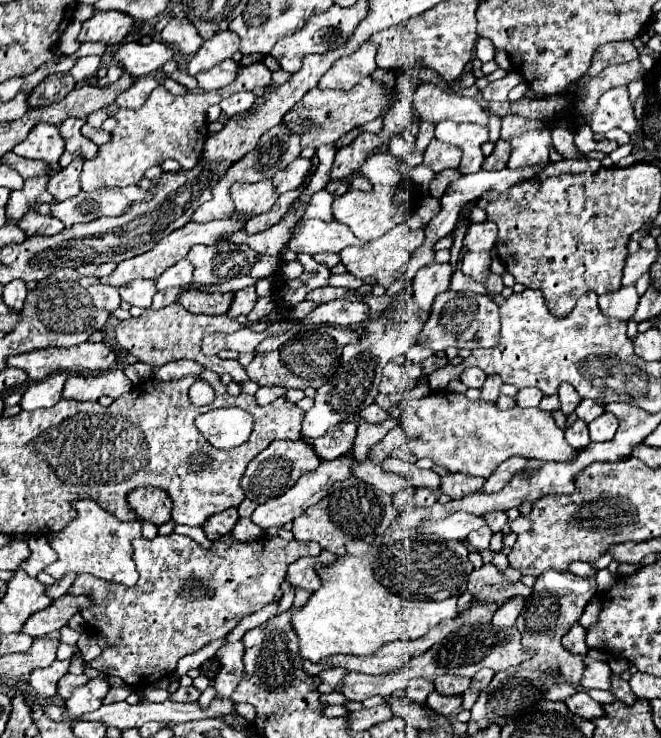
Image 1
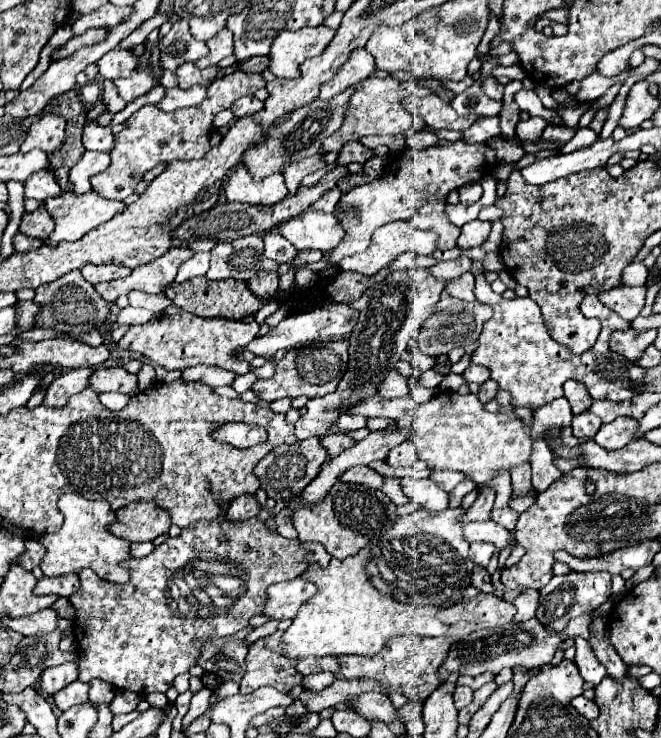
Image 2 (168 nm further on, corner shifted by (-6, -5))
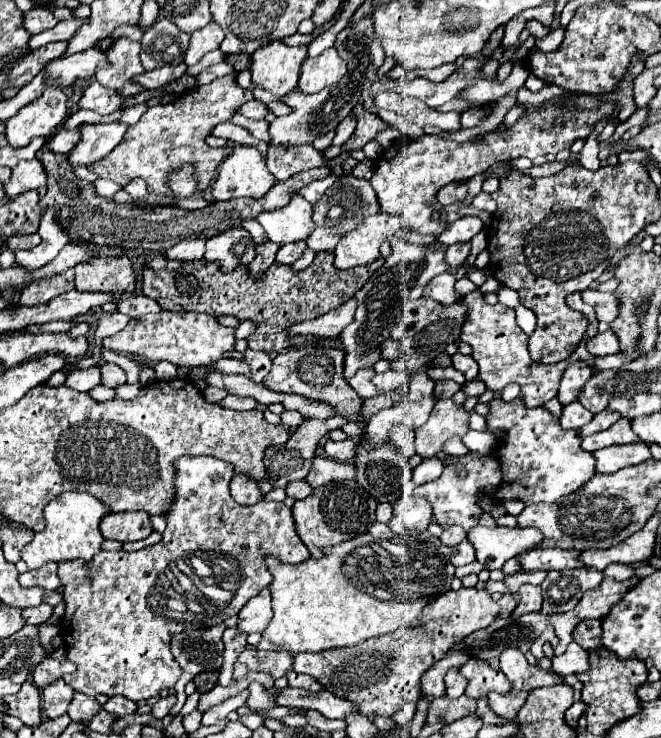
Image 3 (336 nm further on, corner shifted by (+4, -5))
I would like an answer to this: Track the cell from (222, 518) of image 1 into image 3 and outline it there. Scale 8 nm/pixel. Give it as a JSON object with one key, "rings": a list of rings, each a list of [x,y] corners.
{"rings":[[[234,476],[230,482],[230,494],[232,498],[242,506],[252,506],[262,500],[262,492],[258,488],[258,482],[246,478],[246,476]]]}

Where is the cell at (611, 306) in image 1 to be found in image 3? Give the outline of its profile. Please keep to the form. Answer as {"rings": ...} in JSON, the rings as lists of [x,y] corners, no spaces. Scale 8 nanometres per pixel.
{"rings":[[[586,290],[582,292],[582,300],[594,306],[596,316],[600,322],[612,322],[620,314],[620,298],[614,292],[600,292],[600,290]]]}

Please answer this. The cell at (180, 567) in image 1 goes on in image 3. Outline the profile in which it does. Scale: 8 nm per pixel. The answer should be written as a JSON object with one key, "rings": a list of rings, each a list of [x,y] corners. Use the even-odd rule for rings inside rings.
{"rings":[[[182,456],[176,460],[176,468],[176,496],[170,514],[166,516],[168,526],[158,544],[138,552],[100,552],[90,562],[90,568],[84,568],[82,560],[72,560],[68,564],[58,566],[58,576],[62,580],[62,586],[66,586],[66,620],[62,620],[62,638],[66,644],[68,660],[72,660],[78,666],[78,670],[74,674],[66,674],[64,680],[82,694],[120,694],[138,702],[158,696],[160,690],[174,688],[182,674],[178,662],[170,652],[170,640],[174,634],[216,626],[224,622],[228,616],[238,614],[242,606],[260,592],[260,588],[272,582],[272,574],[266,568],[265,556],[274,556],[290,564],[300,564],[302,560],[310,558],[310,550],[298,538],[294,530],[294,520],[290,516],[290,508],[286,508],[284,502],[258,502],[254,506],[240,506],[234,502],[234,498],[228,492],[228,484],[234,476],[230,464],[212,456]],[[192,554],[206,560],[208,566],[214,570],[214,576],[222,580],[220,588],[226,592],[226,598],[210,600],[212,596],[206,596],[202,590],[196,596],[176,592],[176,588],[168,580],[168,564]]]}

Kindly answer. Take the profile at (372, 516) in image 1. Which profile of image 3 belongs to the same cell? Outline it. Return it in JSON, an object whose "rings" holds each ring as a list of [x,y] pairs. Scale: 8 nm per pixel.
{"rings":[[[334,482],[320,486],[308,498],[298,500],[292,506],[292,518],[296,524],[296,532],[300,540],[308,546],[310,554],[314,558],[322,558],[326,546],[352,540],[358,534],[366,532],[368,526],[376,520],[374,518],[376,506],[378,506],[376,500],[370,494],[362,492],[356,482]]]}

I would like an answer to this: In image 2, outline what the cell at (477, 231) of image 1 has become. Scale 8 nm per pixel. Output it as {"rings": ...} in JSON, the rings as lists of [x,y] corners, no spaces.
{"rings":[[[472,220],[472,222],[468,222],[468,224],[462,226],[462,234],[458,236],[458,246],[462,250],[480,246],[488,238],[488,234],[490,234],[490,222]]]}

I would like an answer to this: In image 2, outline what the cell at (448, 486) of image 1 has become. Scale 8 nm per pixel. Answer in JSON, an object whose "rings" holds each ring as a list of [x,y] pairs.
{"rings":[[[434,470],[430,474],[430,480],[434,480],[442,490],[452,492],[452,488],[464,480],[462,472],[452,472],[452,470]]]}

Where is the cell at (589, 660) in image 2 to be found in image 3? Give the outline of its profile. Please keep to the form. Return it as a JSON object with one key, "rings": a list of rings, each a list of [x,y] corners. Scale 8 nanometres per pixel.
{"rings":[[[570,642],[564,654],[552,658],[552,670],[558,672],[560,676],[584,674],[584,672],[590,670],[588,652],[586,652],[582,646],[578,646],[576,642]]]}

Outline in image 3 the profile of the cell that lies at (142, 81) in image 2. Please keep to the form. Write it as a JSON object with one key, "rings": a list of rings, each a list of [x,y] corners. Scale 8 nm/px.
{"rings":[[[128,38],[114,40],[112,48],[106,52],[106,64],[98,66],[98,72],[94,74],[96,80],[112,90],[124,88],[126,82],[132,82],[134,76],[144,72],[144,66],[138,58],[140,44],[132,42]]]}

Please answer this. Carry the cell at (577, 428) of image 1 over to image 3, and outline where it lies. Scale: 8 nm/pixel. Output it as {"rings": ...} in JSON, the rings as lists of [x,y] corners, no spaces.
{"rings":[[[574,402],[574,404],[564,406],[564,412],[560,416],[560,426],[564,430],[578,430],[584,424],[588,424],[592,418],[594,418],[592,412],[588,412],[586,408],[582,408],[580,402]]]}

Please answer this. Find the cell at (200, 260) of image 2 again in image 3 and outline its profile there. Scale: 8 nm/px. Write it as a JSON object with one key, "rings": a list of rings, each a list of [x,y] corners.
{"rings":[[[182,240],[180,244],[172,246],[166,252],[170,260],[182,260],[182,262],[202,260],[202,254],[204,254],[204,240]]]}

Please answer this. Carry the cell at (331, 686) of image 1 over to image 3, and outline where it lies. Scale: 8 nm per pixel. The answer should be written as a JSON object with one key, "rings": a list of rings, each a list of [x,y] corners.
{"rings":[[[288,670],[286,672],[286,678],[290,682],[292,688],[304,688],[308,692],[318,692],[322,690],[322,684],[318,680],[314,680],[312,676],[306,676],[306,674],[296,674],[294,670]]]}

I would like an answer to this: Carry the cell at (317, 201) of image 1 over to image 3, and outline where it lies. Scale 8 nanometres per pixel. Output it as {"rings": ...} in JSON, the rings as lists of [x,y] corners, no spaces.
{"rings":[[[330,174],[328,178],[324,178],[324,180],[314,180],[314,182],[310,182],[308,186],[304,186],[302,190],[300,190],[300,196],[304,196],[308,202],[312,202],[312,204],[316,204],[322,196],[324,196],[324,192],[336,182],[336,174]]]}

